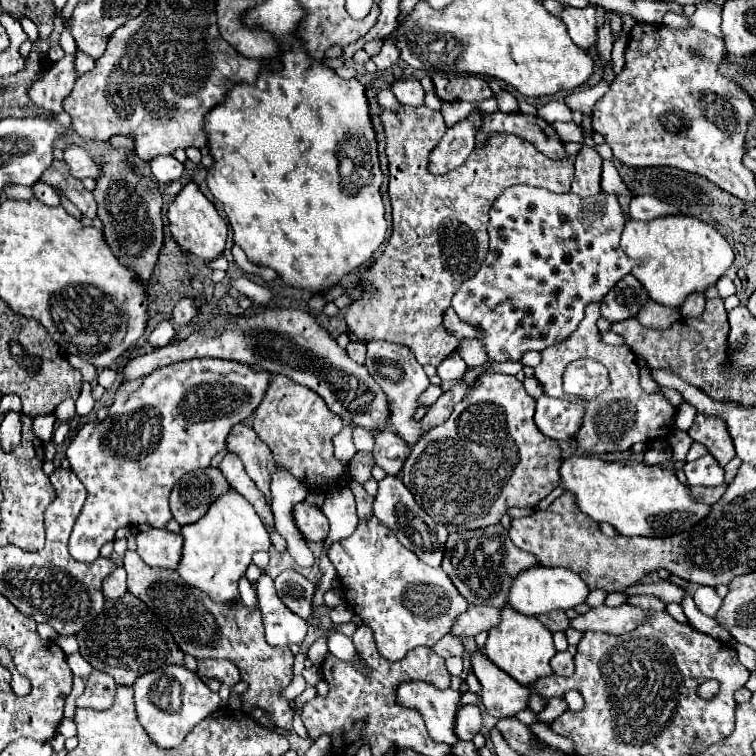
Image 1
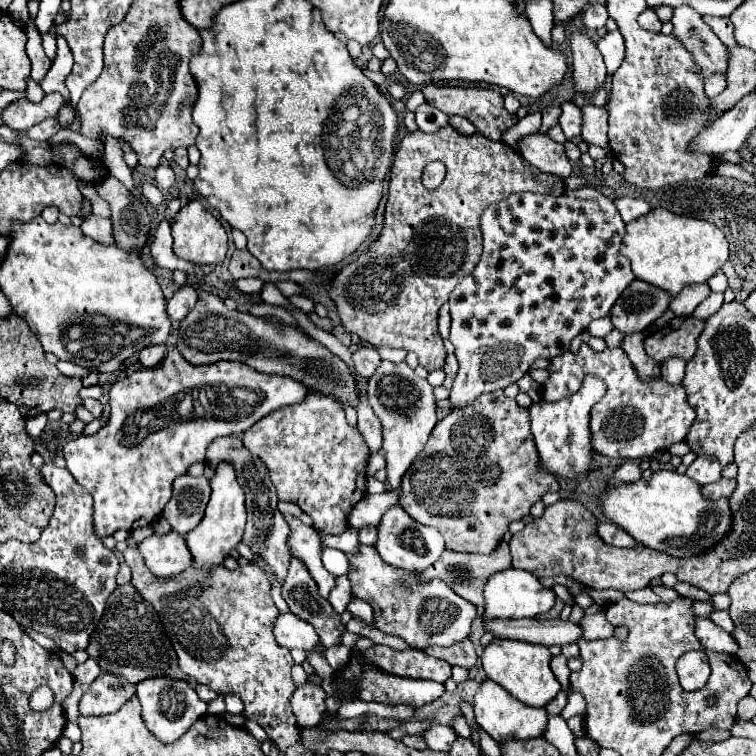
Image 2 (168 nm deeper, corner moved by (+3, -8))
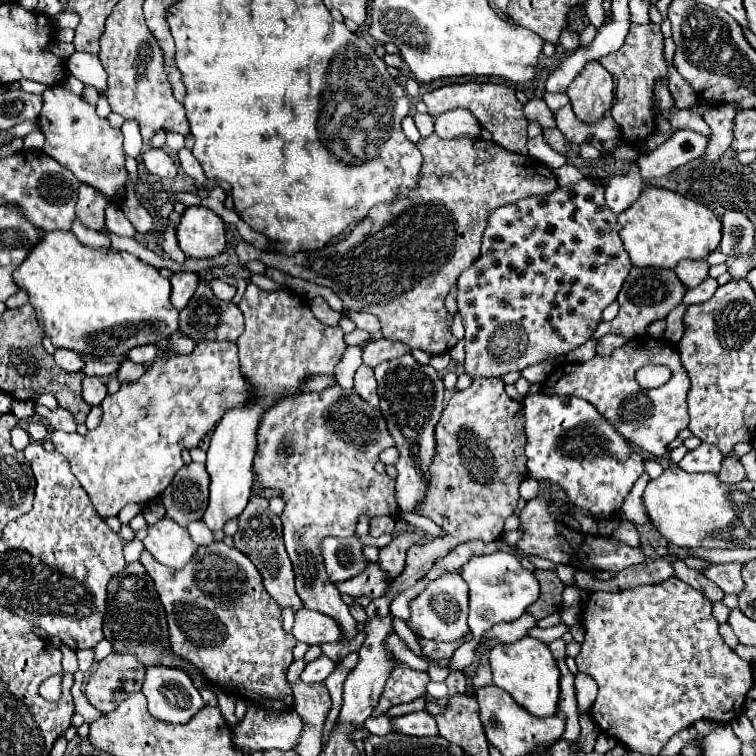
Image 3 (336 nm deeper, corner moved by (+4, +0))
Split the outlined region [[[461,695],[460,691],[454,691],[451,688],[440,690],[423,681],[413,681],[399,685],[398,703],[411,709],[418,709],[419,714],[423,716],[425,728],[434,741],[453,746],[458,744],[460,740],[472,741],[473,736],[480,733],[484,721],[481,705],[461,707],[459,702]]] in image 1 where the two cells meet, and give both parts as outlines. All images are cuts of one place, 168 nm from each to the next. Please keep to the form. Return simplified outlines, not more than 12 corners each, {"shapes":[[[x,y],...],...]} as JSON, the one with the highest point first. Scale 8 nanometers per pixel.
{"shapes":[[[423,681],[399,685],[398,703],[418,709],[434,741],[460,741],[461,695]],[[481,705],[459,709],[455,734],[472,741],[484,721]]]}

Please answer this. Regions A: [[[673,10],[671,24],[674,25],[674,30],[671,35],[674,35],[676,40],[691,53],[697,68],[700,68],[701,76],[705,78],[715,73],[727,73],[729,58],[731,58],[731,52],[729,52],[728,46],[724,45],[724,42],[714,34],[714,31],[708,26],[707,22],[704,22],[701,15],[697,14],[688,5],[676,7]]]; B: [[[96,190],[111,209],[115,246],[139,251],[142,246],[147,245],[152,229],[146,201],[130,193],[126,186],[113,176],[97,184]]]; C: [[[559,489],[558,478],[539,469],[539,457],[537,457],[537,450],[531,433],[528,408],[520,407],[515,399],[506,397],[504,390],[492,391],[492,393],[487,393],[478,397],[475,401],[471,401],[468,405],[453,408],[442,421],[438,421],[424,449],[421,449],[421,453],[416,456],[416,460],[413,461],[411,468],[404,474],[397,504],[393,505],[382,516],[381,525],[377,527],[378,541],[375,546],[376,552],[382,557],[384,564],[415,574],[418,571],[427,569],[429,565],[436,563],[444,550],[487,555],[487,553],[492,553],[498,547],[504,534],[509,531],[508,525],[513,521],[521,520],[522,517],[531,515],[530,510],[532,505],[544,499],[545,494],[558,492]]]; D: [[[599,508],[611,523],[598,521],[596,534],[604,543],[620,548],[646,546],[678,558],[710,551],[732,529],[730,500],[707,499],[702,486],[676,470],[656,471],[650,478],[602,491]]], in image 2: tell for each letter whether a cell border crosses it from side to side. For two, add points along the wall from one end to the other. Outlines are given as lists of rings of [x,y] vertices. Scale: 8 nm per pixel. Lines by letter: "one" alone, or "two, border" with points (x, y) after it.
A: one
B: one
C: two, border (397, 503), (417, 522), (434, 527), (443, 539), (445, 549)
D: two, border (612, 523), (627, 532), (641, 545)

